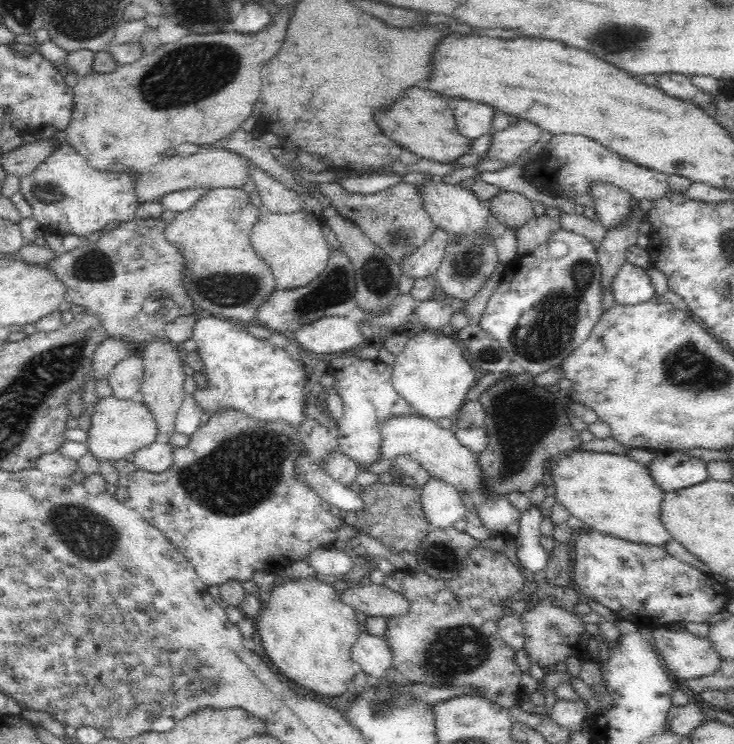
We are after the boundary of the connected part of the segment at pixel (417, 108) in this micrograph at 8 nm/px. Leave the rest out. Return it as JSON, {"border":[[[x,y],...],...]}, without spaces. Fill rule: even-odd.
{"border":[[[410,88],[406,96],[404,96],[404,100],[400,98],[400,102],[396,100],[390,106],[382,108],[382,114],[376,114],[378,118],[374,118],[380,131],[392,142],[395,142],[401,151],[408,150],[420,159],[433,160],[444,164],[448,164],[469,152],[471,140],[457,134],[455,118],[446,106],[442,106],[440,94],[434,94],[430,90],[424,92],[424,90]],[[406,96],[416,100],[414,106],[412,106],[412,100],[410,102],[406,100]],[[426,98],[428,98],[428,118],[424,118],[426,116]]]}

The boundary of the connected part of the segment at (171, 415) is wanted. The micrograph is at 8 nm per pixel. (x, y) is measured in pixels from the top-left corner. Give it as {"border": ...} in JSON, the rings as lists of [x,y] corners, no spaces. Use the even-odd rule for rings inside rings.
{"border":[[[166,339],[158,340],[158,342],[150,340],[150,344],[146,344],[146,348],[144,348],[145,376],[137,399],[152,413],[158,436],[174,434],[174,428],[176,428],[174,422],[176,422],[176,417],[185,400],[184,380],[186,376],[183,373],[184,362],[181,355],[180,346],[168,342]]]}

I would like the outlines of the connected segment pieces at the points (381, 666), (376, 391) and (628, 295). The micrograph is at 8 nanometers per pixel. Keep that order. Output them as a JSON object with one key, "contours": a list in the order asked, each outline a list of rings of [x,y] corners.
{"contours":[[[[362,632],[352,645],[351,659],[372,681],[383,680],[393,667],[392,653],[383,637]]],[[[352,353],[336,355],[336,358],[332,356],[332,360],[323,365],[326,366],[327,374],[334,379],[334,384],[326,391],[326,395],[337,396],[344,409],[337,424],[338,450],[351,457],[358,466],[378,461],[382,458],[379,456],[381,420],[392,415],[416,414],[404,399],[398,397],[392,385],[393,366],[381,364],[378,359],[364,360]]],[[[624,263],[611,284],[615,304],[632,306],[642,304],[655,295],[644,267]]]]}

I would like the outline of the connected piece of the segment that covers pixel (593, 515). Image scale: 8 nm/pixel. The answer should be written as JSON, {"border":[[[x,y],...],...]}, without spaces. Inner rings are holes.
{"border":[[[574,448],[558,456],[560,460],[555,462],[549,474],[556,489],[555,498],[558,504],[568,509],[569,516],[587,523],[592,529],[632,542],[661,547],[672,539],[660,520],[659,510],[665,492],[654,482],[647,466],[624,453],[614,454]]]}

